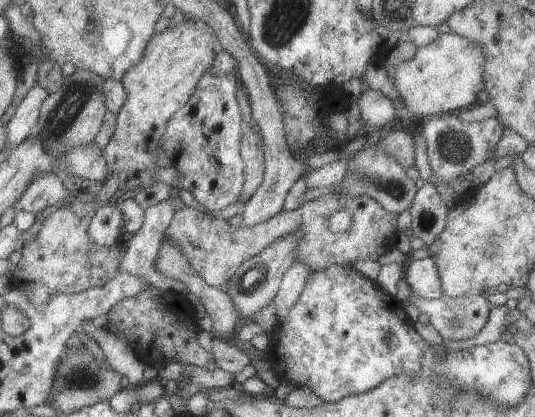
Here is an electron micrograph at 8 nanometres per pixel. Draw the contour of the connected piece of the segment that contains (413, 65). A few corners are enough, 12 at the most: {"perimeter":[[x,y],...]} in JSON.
{"perimeter":[[440,33],[394,68],[422,122],[478,104],[485,52]]}

